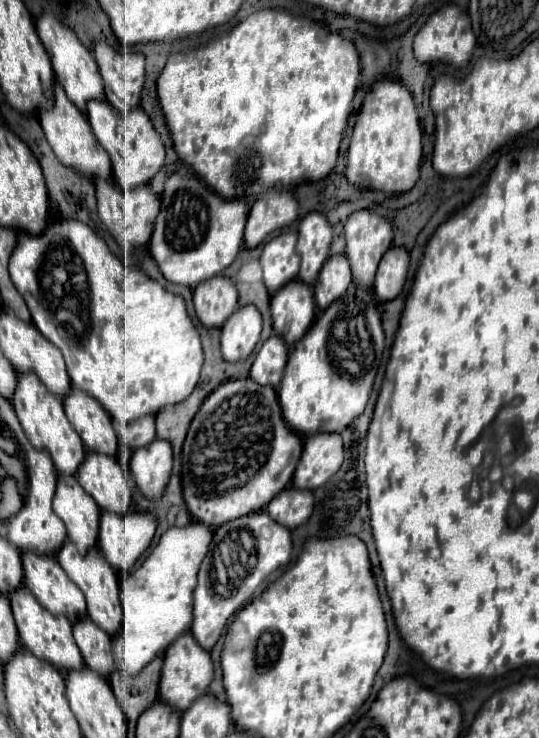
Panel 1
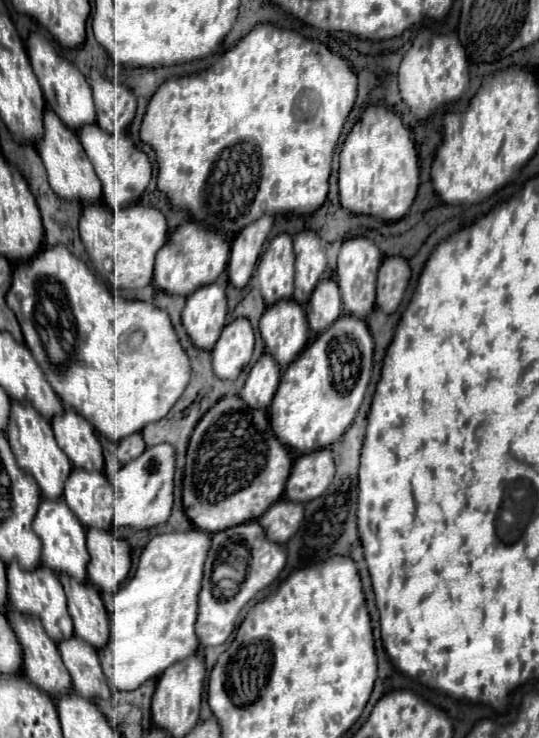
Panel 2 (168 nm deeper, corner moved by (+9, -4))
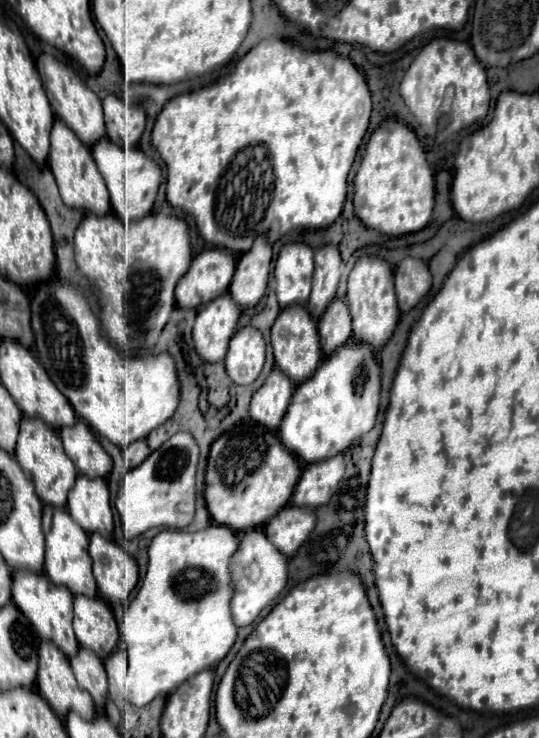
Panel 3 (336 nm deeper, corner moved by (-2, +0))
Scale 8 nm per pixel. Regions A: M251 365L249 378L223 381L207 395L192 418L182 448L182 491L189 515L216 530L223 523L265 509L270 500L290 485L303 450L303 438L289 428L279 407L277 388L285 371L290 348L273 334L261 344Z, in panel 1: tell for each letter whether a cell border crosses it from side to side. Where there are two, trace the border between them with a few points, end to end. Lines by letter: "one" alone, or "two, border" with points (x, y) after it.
A: two, border (249, 378), (262, 384), (270, 384), (275, 389)

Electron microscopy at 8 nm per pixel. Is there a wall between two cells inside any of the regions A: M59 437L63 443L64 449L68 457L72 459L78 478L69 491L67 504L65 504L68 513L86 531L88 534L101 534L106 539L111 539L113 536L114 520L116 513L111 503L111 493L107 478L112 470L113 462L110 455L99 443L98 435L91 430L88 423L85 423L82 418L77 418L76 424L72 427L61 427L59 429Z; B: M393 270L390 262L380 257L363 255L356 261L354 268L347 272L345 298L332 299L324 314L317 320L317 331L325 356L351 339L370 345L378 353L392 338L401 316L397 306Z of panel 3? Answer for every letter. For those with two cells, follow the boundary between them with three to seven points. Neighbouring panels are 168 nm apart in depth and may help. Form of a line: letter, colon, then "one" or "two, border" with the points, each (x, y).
A: two, border (79, 474), (104, 476), (106, 478)
B: two, border (345, 298), (350, 315), (352, 338)

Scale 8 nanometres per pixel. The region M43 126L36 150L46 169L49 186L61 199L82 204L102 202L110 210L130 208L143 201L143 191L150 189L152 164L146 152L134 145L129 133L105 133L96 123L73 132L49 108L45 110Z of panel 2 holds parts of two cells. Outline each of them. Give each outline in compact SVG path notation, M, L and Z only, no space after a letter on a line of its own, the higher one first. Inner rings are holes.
M49 108L45 110L43 126L42 139L36 143L36 150L42 159L53 192L66 201L76 200L82 204L102 202L101 181L97 178L76 132L68 129L57 113Z
M93 123L82 127L76 135L79 136L81 146L101 181L102 203L106 207L110 210L122 210L143 201L143 191L150 189L152 164L146 152L134 145L129 133L105 133Z

